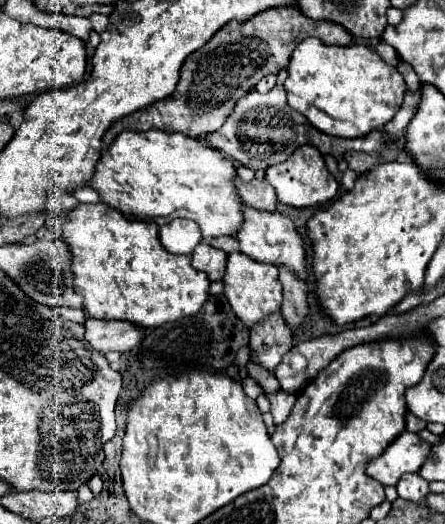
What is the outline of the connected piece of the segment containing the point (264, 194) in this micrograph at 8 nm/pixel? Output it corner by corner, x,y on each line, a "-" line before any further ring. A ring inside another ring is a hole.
240,177
234,179
234,187
240,195
240,199
246,205
252,205
256,209
264,209
264,211
274,211
276,209
276,197
274,197
274,187
268,181
258,181
252,179
248,183
244,183

